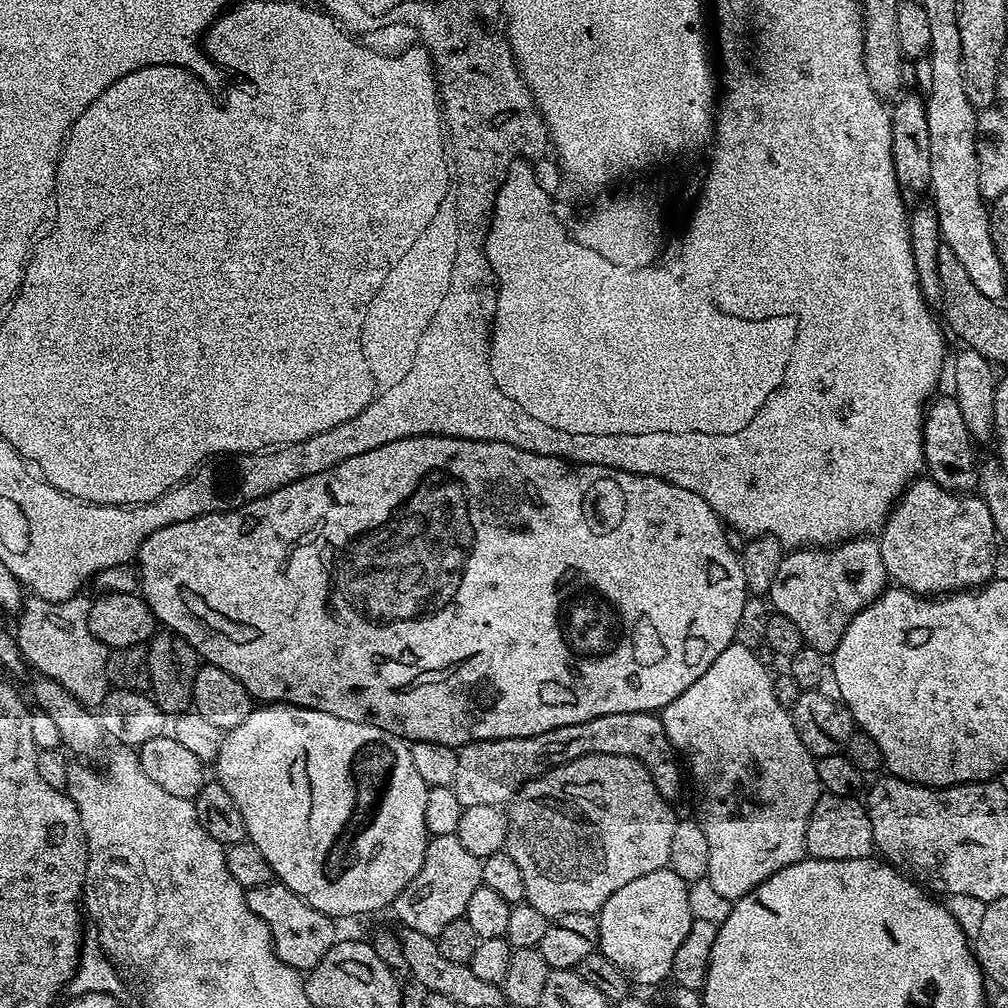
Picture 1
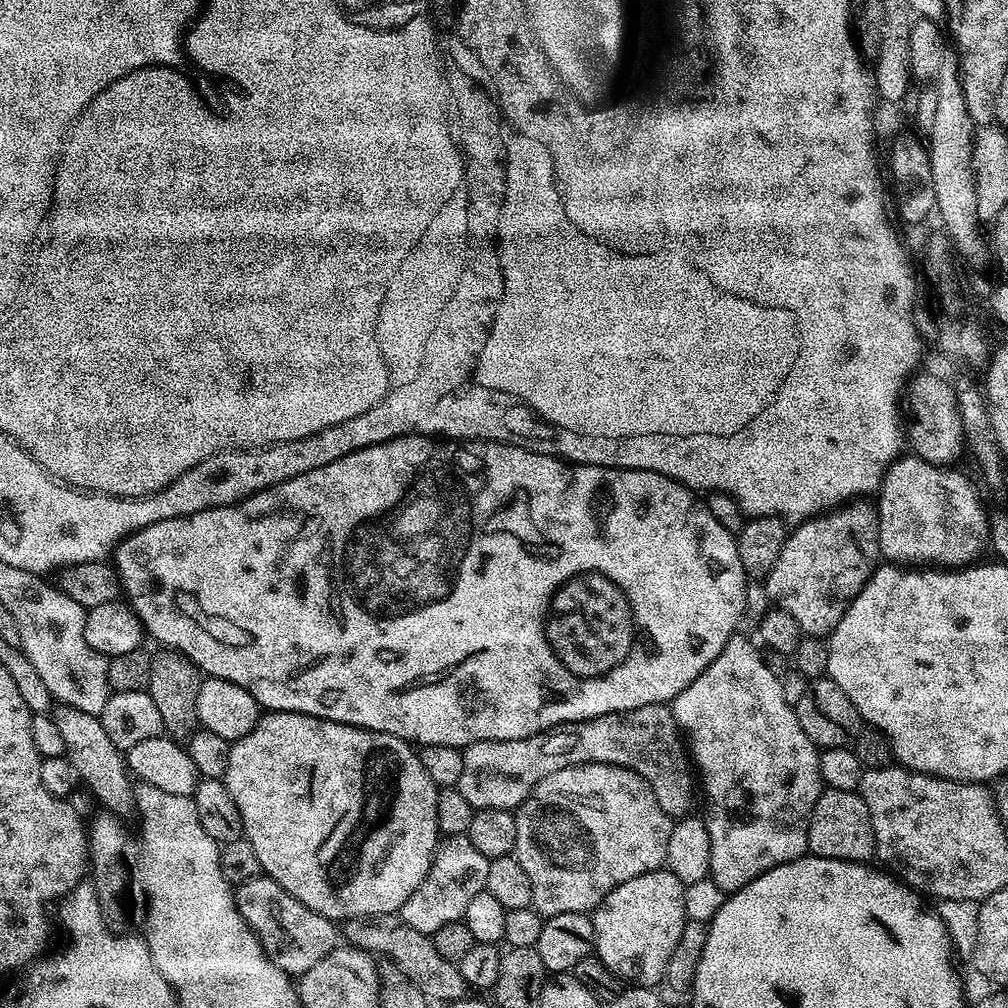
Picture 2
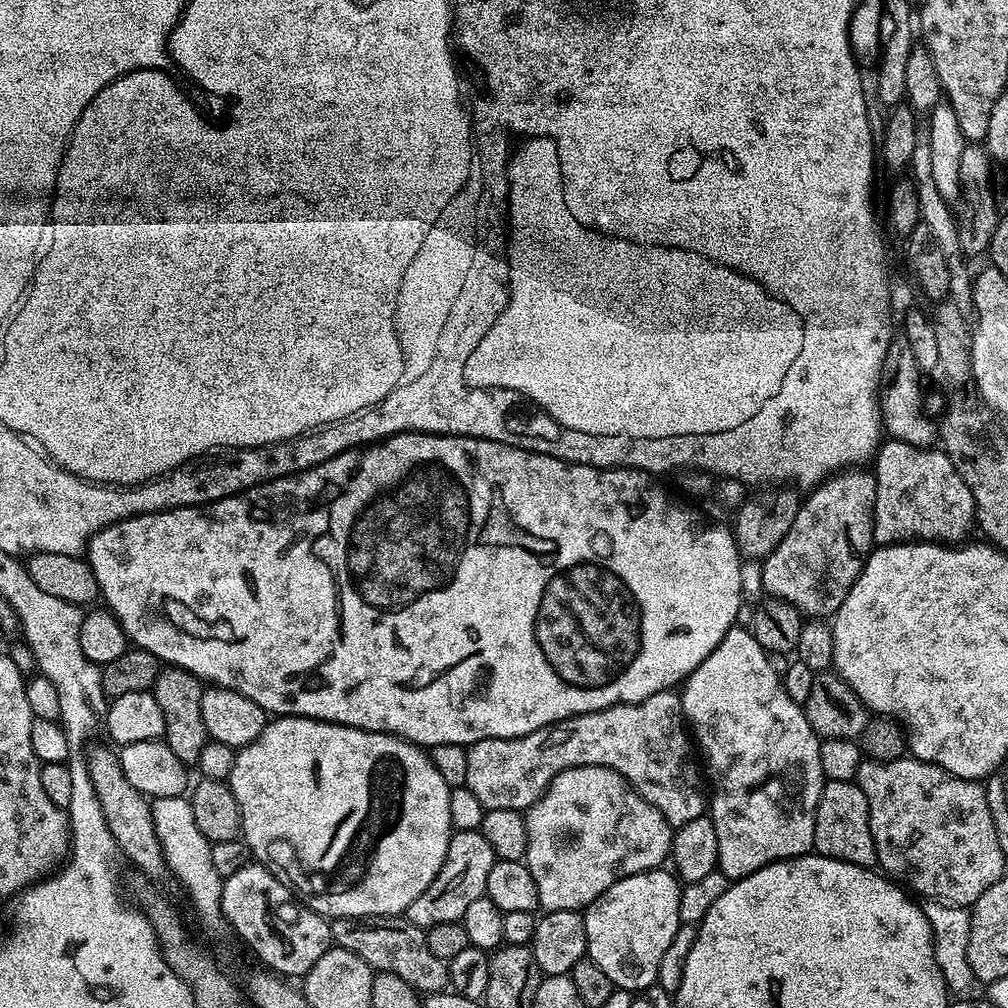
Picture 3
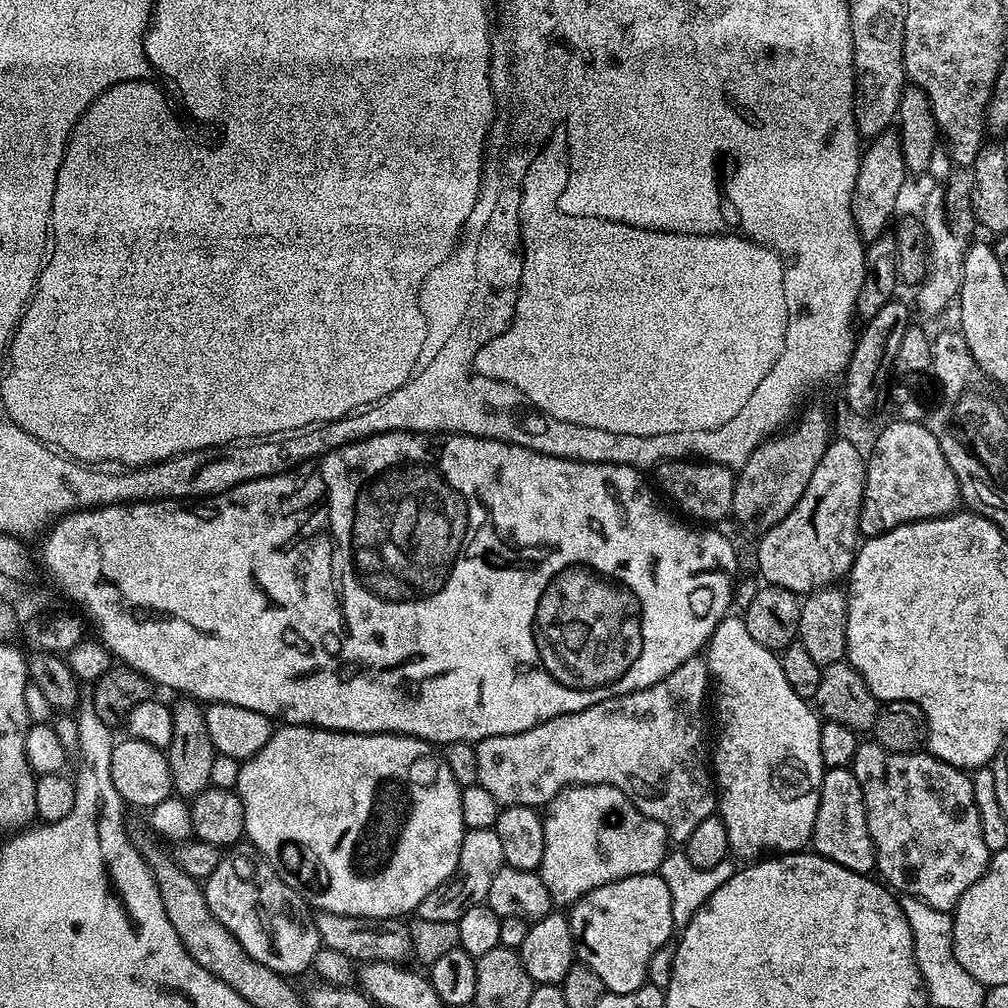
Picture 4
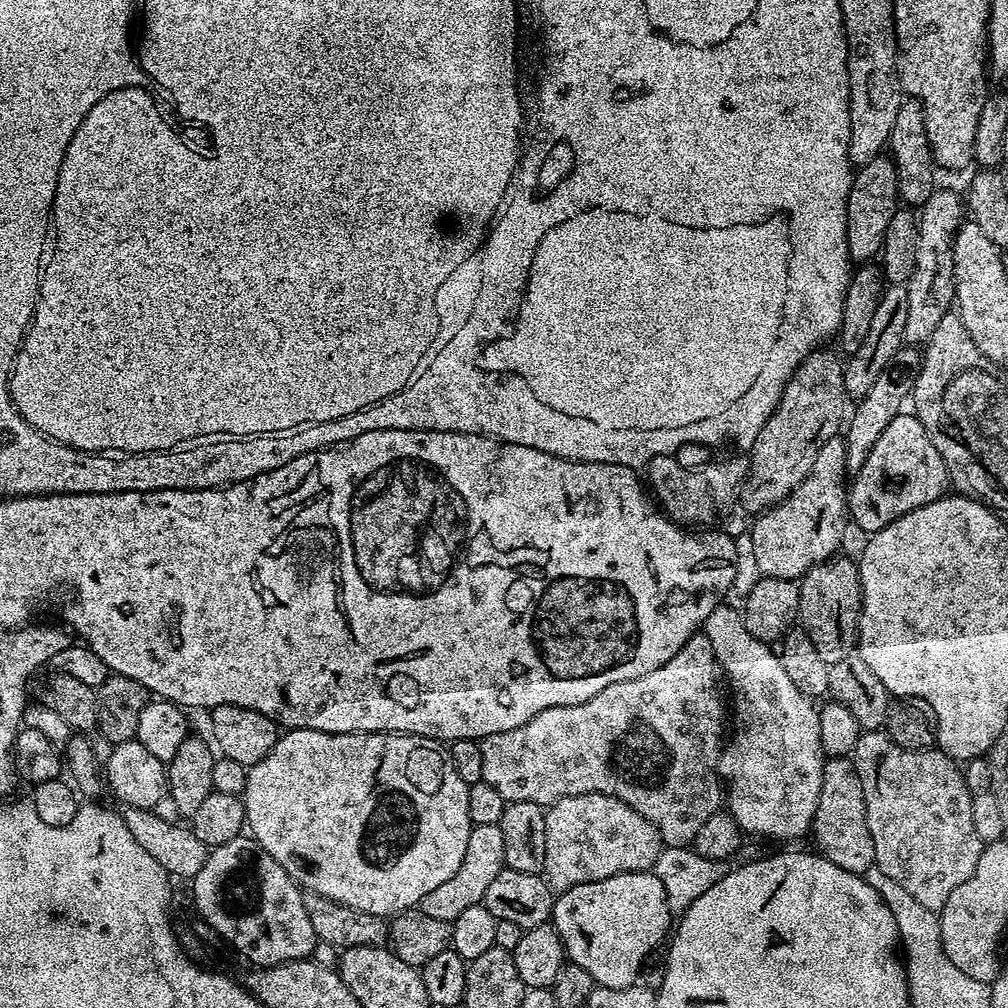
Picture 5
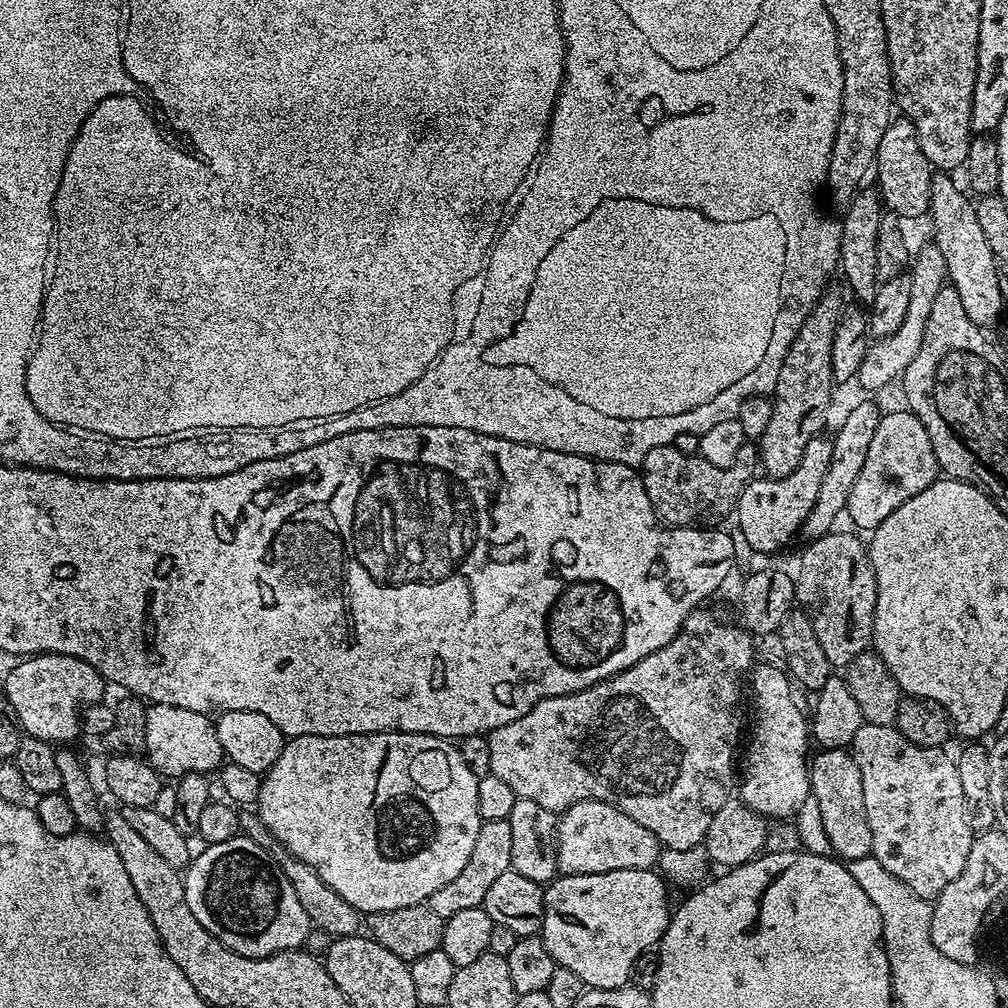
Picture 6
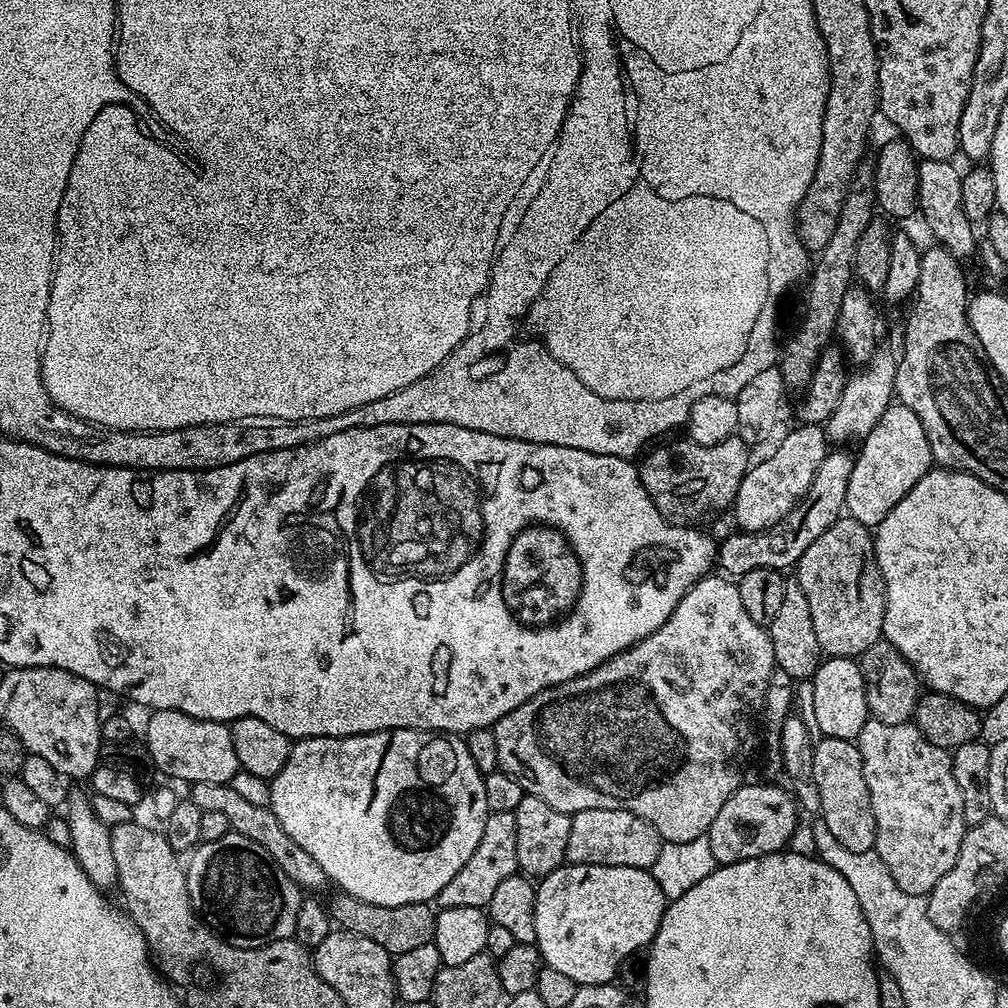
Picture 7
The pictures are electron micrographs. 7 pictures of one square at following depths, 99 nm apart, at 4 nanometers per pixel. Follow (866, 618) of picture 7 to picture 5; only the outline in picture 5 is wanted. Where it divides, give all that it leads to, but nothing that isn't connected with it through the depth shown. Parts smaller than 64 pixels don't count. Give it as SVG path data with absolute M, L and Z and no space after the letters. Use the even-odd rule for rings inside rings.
M837 554L830 560L814 566L801 576L799 623L809 636L818 655L825 662L842 662L842 658L853 655L858 644L858 622L860 621L860 570L855 559L847 560L844 554Z

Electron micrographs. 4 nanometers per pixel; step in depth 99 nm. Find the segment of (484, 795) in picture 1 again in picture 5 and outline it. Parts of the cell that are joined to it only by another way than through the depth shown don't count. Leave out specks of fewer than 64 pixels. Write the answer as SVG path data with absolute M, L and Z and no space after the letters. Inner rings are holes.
M697 634L689 638L686 646L670 658L658 670L650 670L650 674L642 674L642 678L634 678L630 682L614 682L606 686L594 698L586 702L578 702L574 706L554 706L542 710L530 722L518 726L514 730L502 730L502 734L490 734L480 741L482 750L482 780L490 782L498 794L502 794L505 802L534 802L541 806L547 806L558 802L563 796L577 796L578 794L606 794L607 796L616 796L626 806L638 810L642 818L649 820L654 827L660 832L660 839L670 847L688 846L695 841L698 829L705 824L715 812L721 811L722 808L722 781L716 767L720 761L720 749L724 736L724 708L720 705L720 692L716 689L716 676L718 677L718 665L716 655L710 646L708 637L703 634Z

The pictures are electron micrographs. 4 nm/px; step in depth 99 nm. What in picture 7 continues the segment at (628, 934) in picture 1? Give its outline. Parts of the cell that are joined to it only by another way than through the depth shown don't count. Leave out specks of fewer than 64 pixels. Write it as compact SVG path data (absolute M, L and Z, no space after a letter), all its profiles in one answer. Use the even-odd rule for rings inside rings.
M565 862L536 884L535 945L540 949L541 961L547 967L574 978L577 986L610 984L617 979L620 967L632 958L639 948L644 950L651 945L664 917L665 907L666 897L662 890L658 890L658 882L654 882L649 869Z

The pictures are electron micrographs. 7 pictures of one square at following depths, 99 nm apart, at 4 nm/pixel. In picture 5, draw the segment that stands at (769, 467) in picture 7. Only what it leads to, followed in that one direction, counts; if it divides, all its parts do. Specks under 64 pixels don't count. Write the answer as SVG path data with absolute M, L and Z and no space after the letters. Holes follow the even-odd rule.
M843 435L830 438L818 450L810 474L775 508L761 512L750 526L754 557L761 577L799 581L801 576L841 551L840 535L846 524L846 446Z

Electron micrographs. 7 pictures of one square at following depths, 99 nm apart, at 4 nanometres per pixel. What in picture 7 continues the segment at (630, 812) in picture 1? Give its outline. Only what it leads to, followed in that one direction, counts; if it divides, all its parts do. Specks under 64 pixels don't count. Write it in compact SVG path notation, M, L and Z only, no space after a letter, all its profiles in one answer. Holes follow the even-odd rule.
M582 810L572 816L566 860L569 864L651 869L654 858L658 858L661 843L658 830L638 814L630 814L626 810Z

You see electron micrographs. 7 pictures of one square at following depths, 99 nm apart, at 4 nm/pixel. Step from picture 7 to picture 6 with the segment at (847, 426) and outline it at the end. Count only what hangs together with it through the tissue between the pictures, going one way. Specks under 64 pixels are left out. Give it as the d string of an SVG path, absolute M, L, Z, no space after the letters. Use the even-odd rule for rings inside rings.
M928 242L917 256L915 253L910 264L910 306L906 310L906 318L902 318L902 326L898 326L894 334L873 339L864 352L856 380L866 391L876 392L879 388L886 387L891 380L899 381L906 366L914 362L914 354L918 354L918 350L921 349L922 334L925 333L930 309L934 306L934 298L946 286L947 280L946 258L942 258L942 250L938 250L934 242Z

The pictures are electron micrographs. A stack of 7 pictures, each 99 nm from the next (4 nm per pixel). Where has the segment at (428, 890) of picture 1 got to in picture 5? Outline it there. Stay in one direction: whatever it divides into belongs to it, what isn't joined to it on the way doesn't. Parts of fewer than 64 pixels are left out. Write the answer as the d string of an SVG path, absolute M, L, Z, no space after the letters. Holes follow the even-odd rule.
M473 824L470 838L466 841L466 854L462 857L462 866L454 870L454 878L446 878L442 886L430 890L430 894L426 894L426 898L420 900L418 905L420 912L429 918L439 918L441 922L451 924L458 918L458 914L463 914L469 906L483 901L486 890L494 883L494 878L498 878L498 874L506 867L505 858L506 849L499 824L494 826Z

